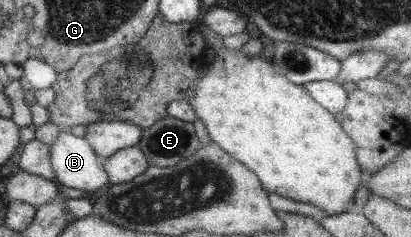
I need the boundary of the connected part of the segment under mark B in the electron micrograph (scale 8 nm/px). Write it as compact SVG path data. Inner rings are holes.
M60 131L50 146L50 163L59 187L86 193L105 188L109 182L102 167L104 161L83 136L77 137L69 131Z

